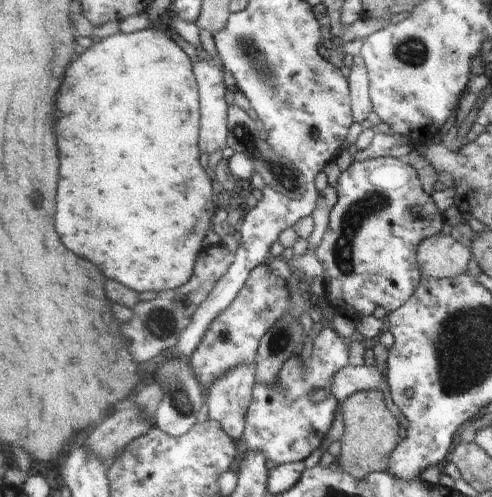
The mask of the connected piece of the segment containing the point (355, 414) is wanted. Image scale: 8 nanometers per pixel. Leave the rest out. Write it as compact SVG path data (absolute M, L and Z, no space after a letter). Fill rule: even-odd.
M378 389L360 390L351 394L341 406L337 436L341 442L341 451L336 463L356 479L366 478L376 471L387 472L395 448L406 437L404 424L400 424L396 412L388 408L388 396Z

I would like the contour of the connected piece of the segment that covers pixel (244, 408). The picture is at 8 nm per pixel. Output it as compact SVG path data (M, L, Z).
M255 360L248 366L236 367L227 375L219 376L214 383L208 388L207 403L210 408L210 418L223 424L226 432L233 439L240 439L246 430L247 412L250 410L252 398L254 398L254 388L256 383Z

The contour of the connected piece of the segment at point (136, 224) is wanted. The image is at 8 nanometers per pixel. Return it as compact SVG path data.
M152 25L143 31L135 33L120 32L117 35L94 43L90 50L86 50L80 60L72 64L68 70L68 80L64 82L64 88L60 88L60 96L56 96L56 136L60 136L60 156L62 156L62 186L60 186L60 198L58 198L58 228L60 236L64 236L64 244L72 248L78 256L84 256L92 260L94 264L100 264L104 268L104 274L108 278L120 280L126 286L138 290L138 292L164 292L182 287L190 282L195 275L196 263L203 254L204 240L214 225L214 217L218 209L214 204L214 184L206 172L206 168L200 162L202 150L200 150L200 120L202 111L200 108L201 94L198 90L196 72L192 58L184 52L184 48L175 42L164 31L170 31L165 25Z

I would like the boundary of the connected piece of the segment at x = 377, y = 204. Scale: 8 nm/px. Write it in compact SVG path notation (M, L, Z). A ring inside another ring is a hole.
M396 157L354 160L340 173L337 182L338 201L329 212L329 222L316 252L324 264L326 298L330 311L354 317L370 316L378 306L389 313L398 310L418 290L422 281L417 264L419 244L424 238L438 235L442 224L440 210L422 190L420 176L412 165Z

